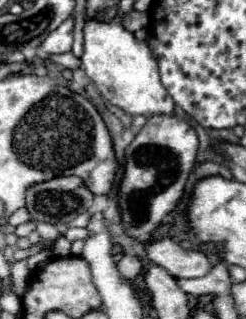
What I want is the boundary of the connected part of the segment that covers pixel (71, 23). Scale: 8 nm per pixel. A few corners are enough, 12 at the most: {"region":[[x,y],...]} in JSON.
{"region":[[69,17],[37,47],[39,59],[69,53],[75,19]]}

